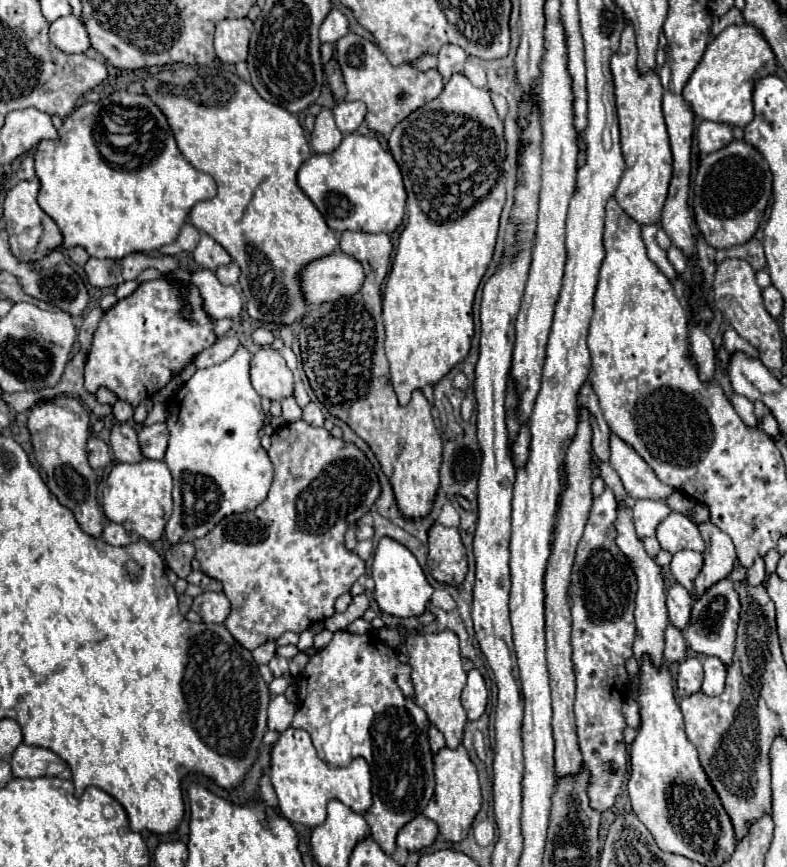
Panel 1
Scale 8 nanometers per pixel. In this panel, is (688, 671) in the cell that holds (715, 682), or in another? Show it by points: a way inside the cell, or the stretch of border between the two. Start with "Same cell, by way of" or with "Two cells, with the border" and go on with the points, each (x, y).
Two cells, with the border (700, 656), (700, 661), (702, 661), (702, 665), (704, 668), (704, 680), (702, 683), (701, 691)

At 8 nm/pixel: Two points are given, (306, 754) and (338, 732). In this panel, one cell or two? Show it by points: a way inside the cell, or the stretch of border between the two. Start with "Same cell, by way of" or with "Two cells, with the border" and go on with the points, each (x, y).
Two cells, with the border (292, 726), (304, 728), (309, 732), (317, 749), (318, 756), (331, 766), (343, 768), (349, 766), (358, 757), (363, 757), (366, 761)

